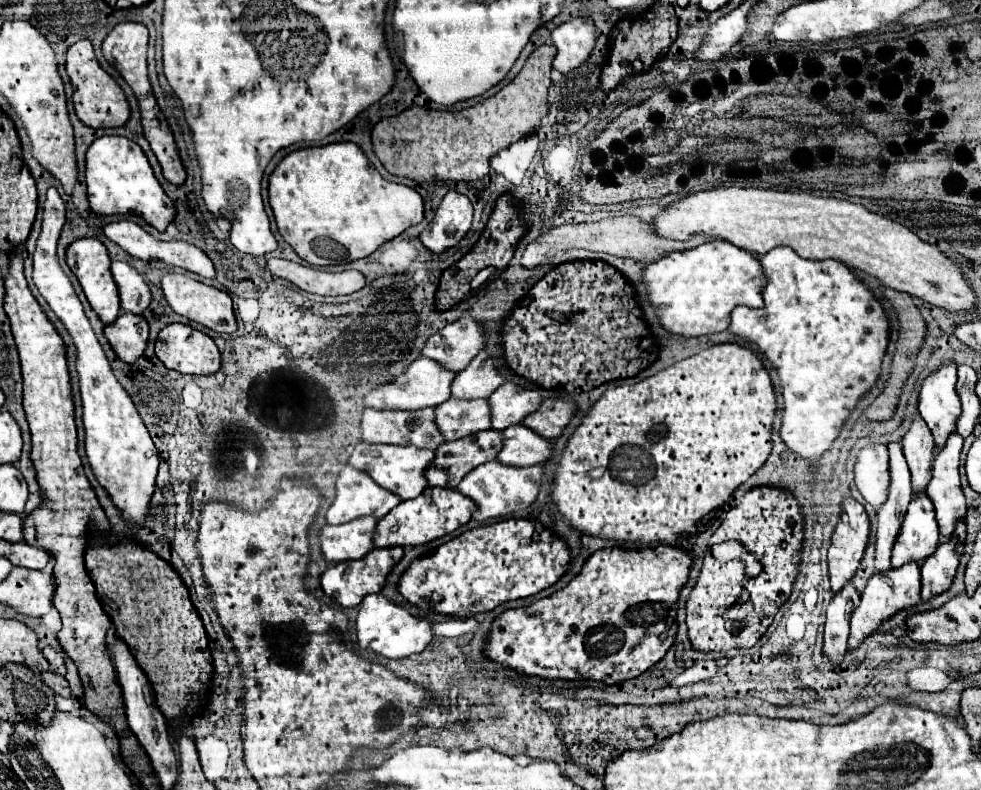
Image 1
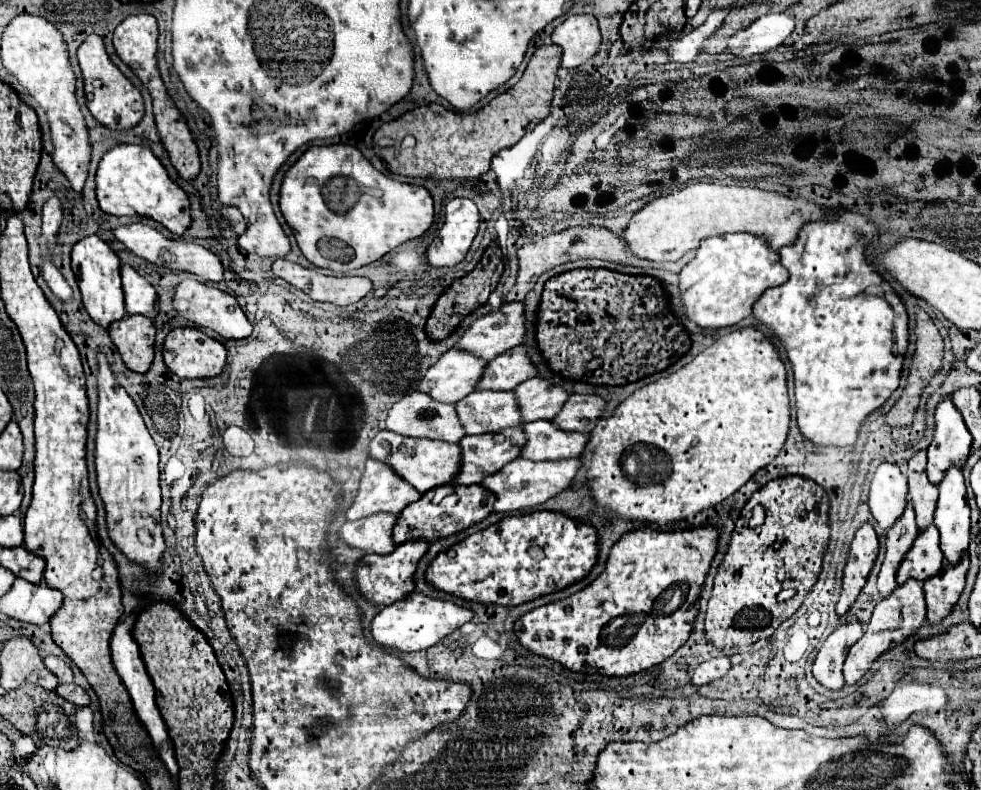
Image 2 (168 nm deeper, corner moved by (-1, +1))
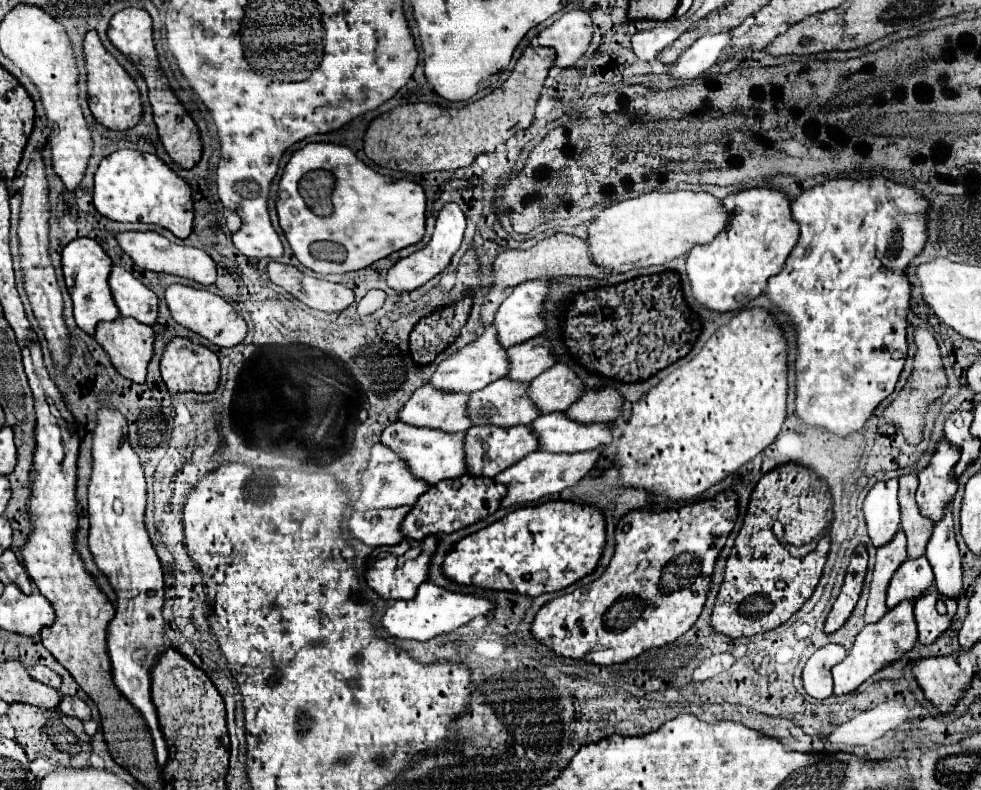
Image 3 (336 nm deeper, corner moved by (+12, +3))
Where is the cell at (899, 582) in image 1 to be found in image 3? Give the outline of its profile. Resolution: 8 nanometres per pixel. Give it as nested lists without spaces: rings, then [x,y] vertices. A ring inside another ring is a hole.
[[[900,601],[880,621],[864,625],[864,629],[856,635],[856,641],[854,641],[850,653],[846,655],[846,659],[832,667],[834,693],[836,695],[852,693],[872,673],[876,673],[878,669],[882,669],[884,665],[896,661],[896,659],[900,659],[902,653],[912,649],[916,639],[918,639],[918,631],[916,631],[916,621],[914,621],[914,605],[912,605],[912,601]]]

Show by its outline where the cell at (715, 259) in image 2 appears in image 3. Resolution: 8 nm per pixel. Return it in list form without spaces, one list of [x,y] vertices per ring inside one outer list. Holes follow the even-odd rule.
[[[760,187],[728,195],[722,201],[730,211],[728,229],[716,235],[710,245],[696,245],[686,255],[686,273],[694,299],[704,309],[718,313],[742,309],[756,299],[764,291],[766,281],[780,273],[798,241],[798,229],[790,217],[790,201],[784,193]]]

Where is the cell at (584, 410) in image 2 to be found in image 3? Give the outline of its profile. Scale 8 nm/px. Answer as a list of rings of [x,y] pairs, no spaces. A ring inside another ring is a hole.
[[[612,387],[586,391],[576,403],[572,403],[564,415],[578,423],[608,423],[616,419],[622,405],[622,397]]]

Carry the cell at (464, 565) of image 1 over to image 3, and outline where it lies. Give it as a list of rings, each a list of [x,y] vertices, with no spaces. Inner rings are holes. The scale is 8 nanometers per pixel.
[[[548,501],[534,507],[520,507],[496,523],[460,539],[452,551],[444,557],[442,573],[458,585],[474,585],[492,591],[510,591],[518,595],[538,597],[542,593],[560,591],[592,573],[602,555],[606,541],[604,515],[594,507],[582,507],[578,503],[566,501]]]

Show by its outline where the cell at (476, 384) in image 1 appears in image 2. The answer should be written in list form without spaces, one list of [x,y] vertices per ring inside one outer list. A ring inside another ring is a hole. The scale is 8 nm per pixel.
[[[519,345],[515,349],[505,351],[503,355],[489,361],[479,387],[477,389],[493,389],[493,391],[511,391],[525,379],[537,377],[537,369],[533,367],[527,347]]]

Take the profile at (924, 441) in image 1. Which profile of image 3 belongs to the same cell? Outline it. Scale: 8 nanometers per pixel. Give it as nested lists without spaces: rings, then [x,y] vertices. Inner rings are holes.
[[[906,473],[900,477],[900,513],[902,513],[902,529],[908,537],[908,557],[920,557],[924,555],[928,537],[932,533],[932,519],[924,517],[920,513],[920,507],[914,499],[918,485],[916,473]]]

